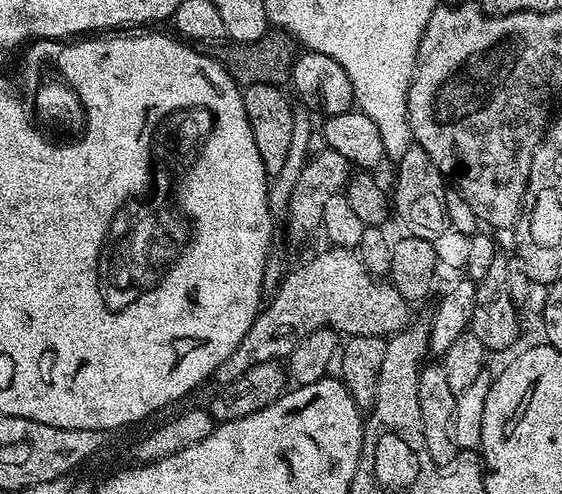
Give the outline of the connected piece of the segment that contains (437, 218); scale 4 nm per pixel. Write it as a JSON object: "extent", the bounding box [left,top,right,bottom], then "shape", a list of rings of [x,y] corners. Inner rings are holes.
{"extent":[393,146,450,241],"shape":[[[408,146],[402,160],[396,163],[397,178],[395,194],[393,190],[393,210],[395,210],[406,230],[412,237],[438,241],[446,231],[450,231],[447,212],[447,182],[429,154],[420,146]]]}

